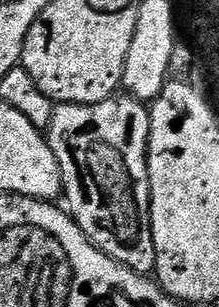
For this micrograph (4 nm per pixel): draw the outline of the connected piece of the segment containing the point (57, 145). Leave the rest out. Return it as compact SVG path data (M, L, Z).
M116 95L105 99L103 102L92 105L67 105L56 104L51 122L47 124L45 136L53 155L59 164L59 174L63 180L62 200L67 200L65 204L66 212L81 227L81 231L99 248L100 253L109 255L117 263L129 267L134 273L151 275L155 272L155 248L153 247L153 235L151 234L151 188L149 187L149 171L147 170L147 140L151 130L151 110L142 101L130 95Z

